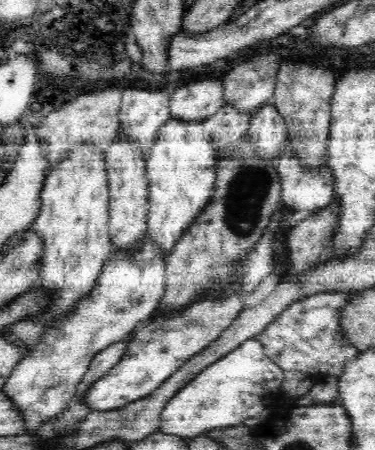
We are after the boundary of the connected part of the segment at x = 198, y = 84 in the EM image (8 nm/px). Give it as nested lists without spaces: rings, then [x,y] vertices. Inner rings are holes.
[[[198,79],[180,89],[176,88],[170,97],[170,117],[180,120],[203,120],[216,113],[224,105],[222,81]]]

